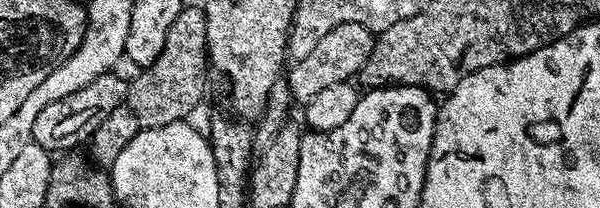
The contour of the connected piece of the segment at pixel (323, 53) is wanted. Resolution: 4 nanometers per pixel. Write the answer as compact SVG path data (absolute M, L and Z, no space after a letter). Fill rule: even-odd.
M345 23L336 25L336 29L328 29L328 33L324 33L320 42L310 50L308 57L300 57L289 64L284 78L291 100L295 104L304 105L312 101L312 97L316 97L316 93L322 92L325 87L353 80L364 61L368 61L368 53L372 53L375 38L375 32L355 23Z

